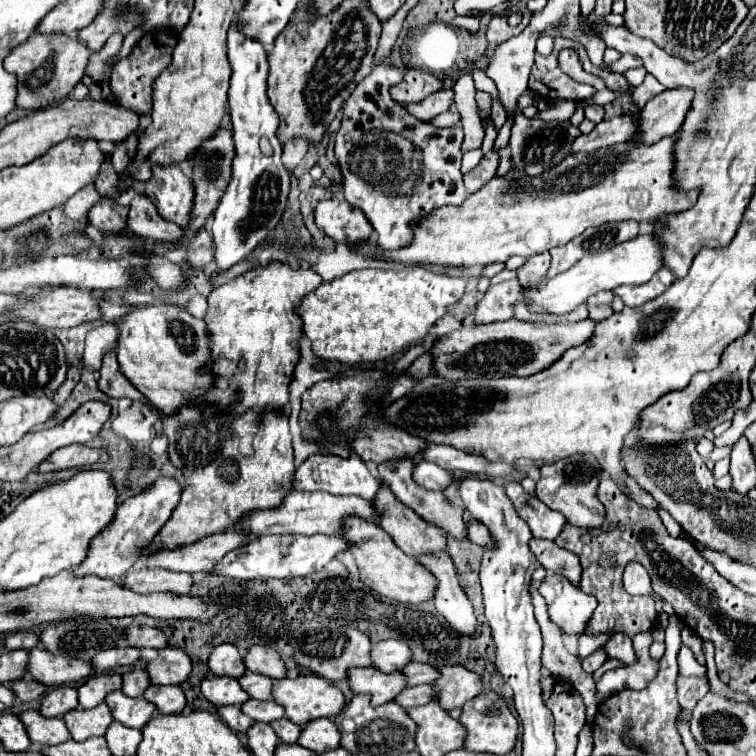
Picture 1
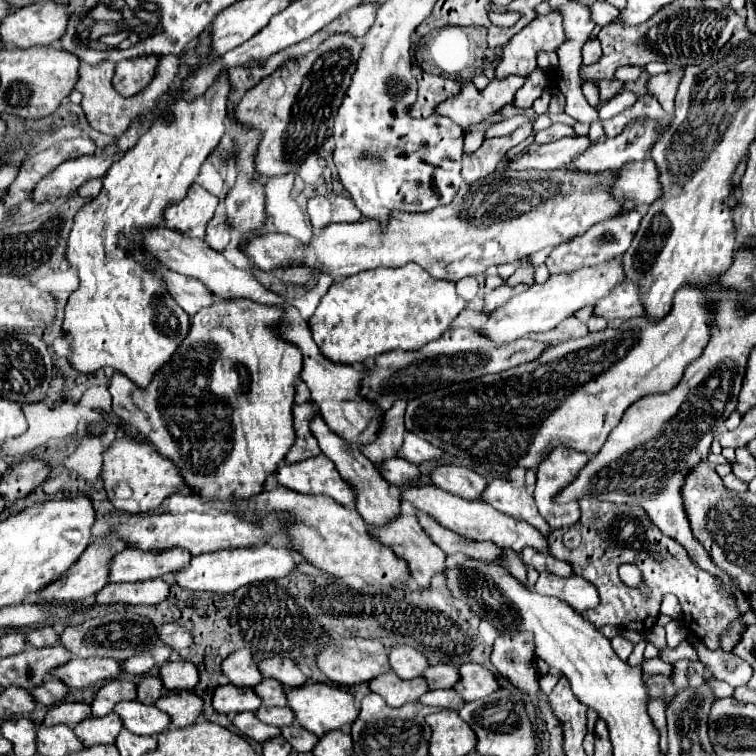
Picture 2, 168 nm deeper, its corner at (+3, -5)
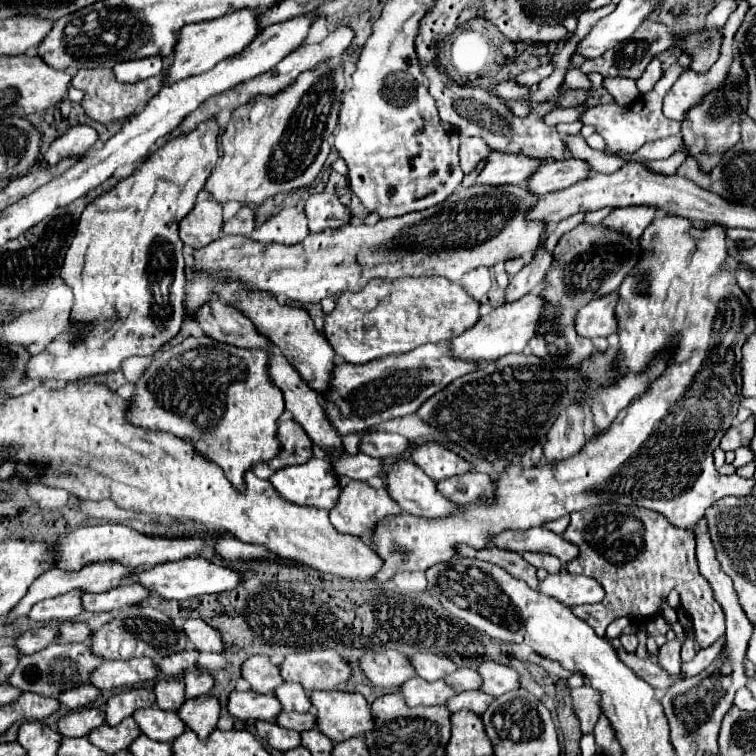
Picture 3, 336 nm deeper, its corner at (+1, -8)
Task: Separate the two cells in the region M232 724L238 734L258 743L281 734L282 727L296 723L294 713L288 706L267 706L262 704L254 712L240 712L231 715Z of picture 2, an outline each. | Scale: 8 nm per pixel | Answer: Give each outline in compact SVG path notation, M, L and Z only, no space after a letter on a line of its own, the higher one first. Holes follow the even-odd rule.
M262 704L254 711L254 714L262 723L278 729L296 723L294 713L288 706L279 707Z
M254 712L236 713L231 715L231 719L240 736L248 737L261 744L281 734L281 729L262 723L255 717Z

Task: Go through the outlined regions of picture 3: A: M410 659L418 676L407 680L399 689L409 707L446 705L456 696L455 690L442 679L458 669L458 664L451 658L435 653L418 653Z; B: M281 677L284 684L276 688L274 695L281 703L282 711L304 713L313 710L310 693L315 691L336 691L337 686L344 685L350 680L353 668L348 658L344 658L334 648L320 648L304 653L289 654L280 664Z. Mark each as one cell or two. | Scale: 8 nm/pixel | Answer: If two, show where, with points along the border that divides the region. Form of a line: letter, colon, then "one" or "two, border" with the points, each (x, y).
A: two, border (418, 675), (429, 681), (441, 679)
B: two, border (284, 681), (299, 683), (309, 693)

